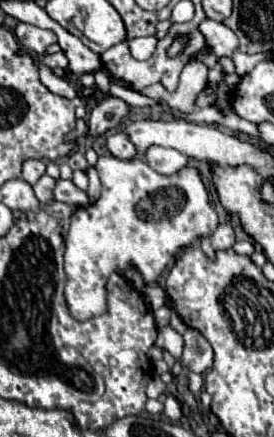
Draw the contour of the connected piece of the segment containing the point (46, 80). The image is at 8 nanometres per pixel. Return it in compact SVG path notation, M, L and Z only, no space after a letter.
M32 57L34 59L34 63L36 63L36 67L38 67L38 71L40 71L40 81L52 91L52 93L56 93L56 95L62 95L62 97L68 97L68 99L72 99L74 95L76 95L76 89L74 89L74 85L72 83L68 83L66 79L60 79L60 77L56 77L44 63L40 63L36 57Z

